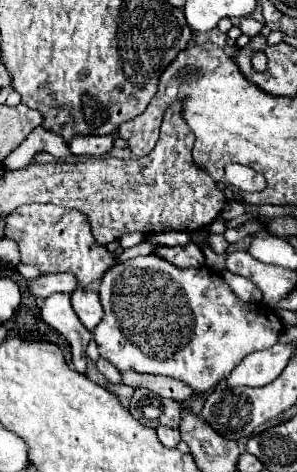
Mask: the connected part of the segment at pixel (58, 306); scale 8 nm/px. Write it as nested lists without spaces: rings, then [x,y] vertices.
[[[53,294],[53,296],[45,298],[43,306],[41,306],[41,316],[53,330],[57,330],[59,334],[63,334],[69,340],[71,352],[73,352],[73,366],[77,372],[85,374],[85,370],[87,370],[85,348],[91,340],[91,332],[79,322],[77,314],[71,308],[69,296]]]

